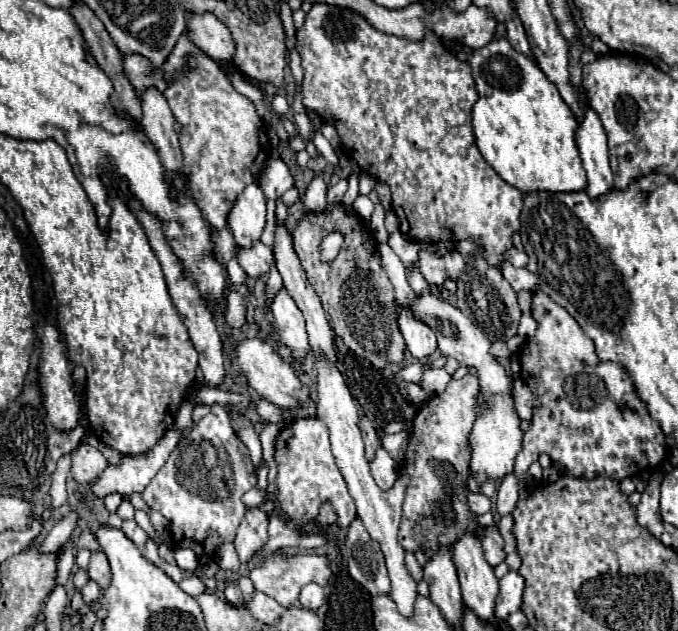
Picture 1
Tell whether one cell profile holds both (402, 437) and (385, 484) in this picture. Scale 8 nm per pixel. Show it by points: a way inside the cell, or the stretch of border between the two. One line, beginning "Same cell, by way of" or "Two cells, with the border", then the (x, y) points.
Two cells, with the border (381, 445), (384, 447), (384, 450), (386, 450), (386, 452), (390, 454), (390, 456), (399, 465)

